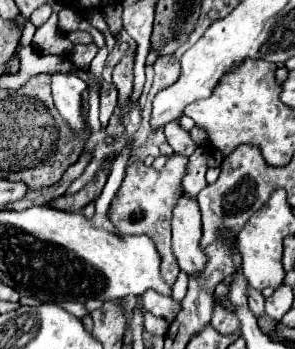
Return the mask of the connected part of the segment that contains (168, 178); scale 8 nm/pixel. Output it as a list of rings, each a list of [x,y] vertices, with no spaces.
[[[172,156],[168,164],[162,168],[162,172],[156,172],[154,168],[146,166],[142,160],[134,160],[126,166],[124,180],[120,184],[120,190],[116,192],[112,204],[110,204],[110,220],[118,228],[118,234],[132,236],[132,234],[147,234],[153,239],[158,254],[162,258],[160,262],[160,274],[168,286],[176,282],[176,276],[180,272],[176,258],[172,252],[172,212],[178,196],[183,193],[182,172],[186,166],[186,156]]]

